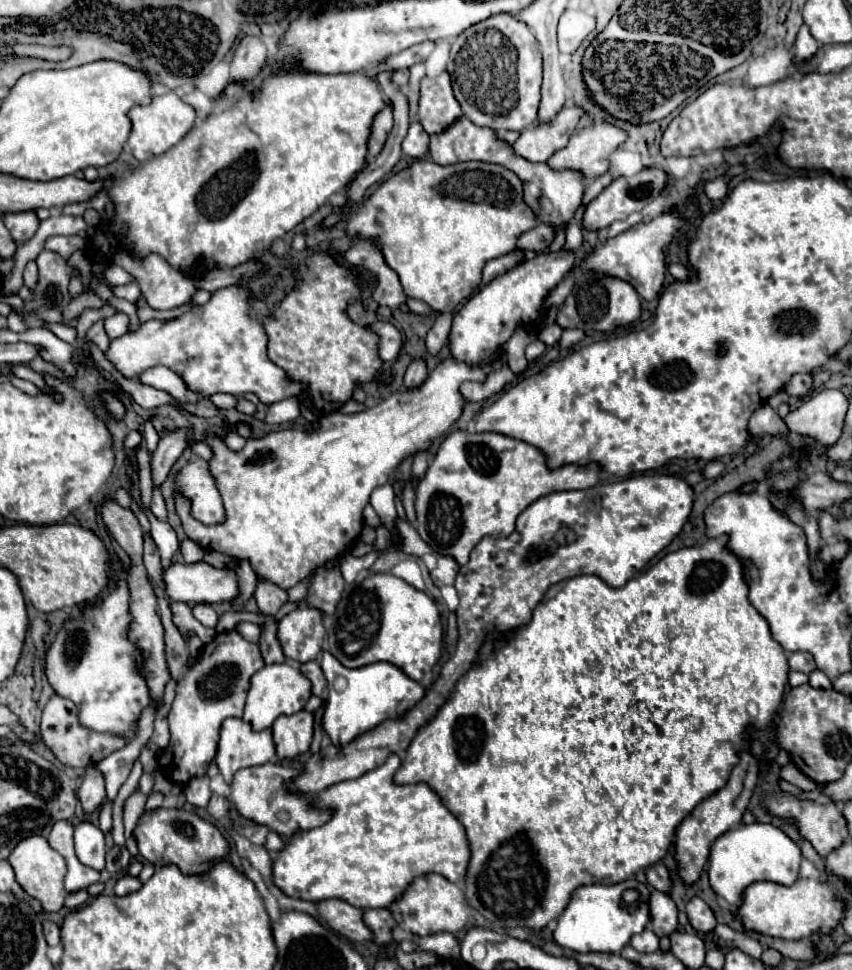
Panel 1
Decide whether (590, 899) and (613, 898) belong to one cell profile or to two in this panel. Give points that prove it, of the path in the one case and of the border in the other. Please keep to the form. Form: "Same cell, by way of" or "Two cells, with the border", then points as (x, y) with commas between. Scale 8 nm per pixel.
Same cell, by way of (602, 893)

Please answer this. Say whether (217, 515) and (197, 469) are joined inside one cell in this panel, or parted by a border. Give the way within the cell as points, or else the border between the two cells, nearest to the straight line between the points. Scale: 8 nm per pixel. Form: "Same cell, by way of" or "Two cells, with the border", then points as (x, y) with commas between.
Same cell, by way of (218, 513), (198, 489)

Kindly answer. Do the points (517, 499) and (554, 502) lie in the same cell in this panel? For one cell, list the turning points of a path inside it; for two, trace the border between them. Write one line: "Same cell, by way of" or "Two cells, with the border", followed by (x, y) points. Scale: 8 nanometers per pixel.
Two cells, with the border (504, 537), (508, 537), (515, 530), (517, 517), (537, 499), (549, 495), (549, 493), (583, 490), (591, 487)

